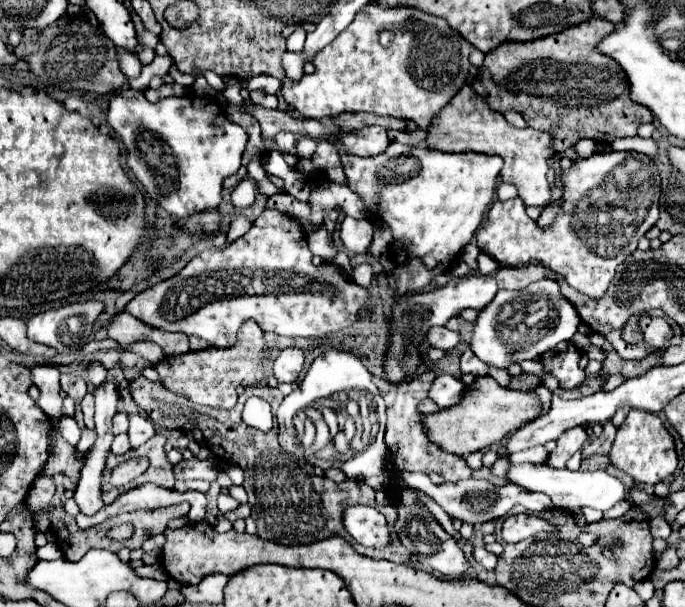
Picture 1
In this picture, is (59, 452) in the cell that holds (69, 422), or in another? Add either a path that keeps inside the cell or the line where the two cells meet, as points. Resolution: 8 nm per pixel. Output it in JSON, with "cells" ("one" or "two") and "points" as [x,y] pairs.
{"cells":"two","points":[[59,421],[59,432],[61,433],[61,436],[68,443],[70,443],[70,445],[76,446]]}

